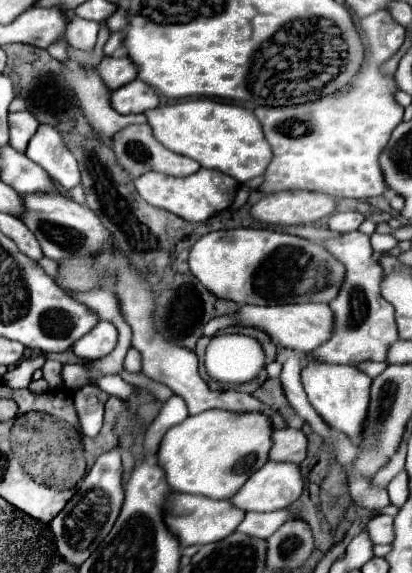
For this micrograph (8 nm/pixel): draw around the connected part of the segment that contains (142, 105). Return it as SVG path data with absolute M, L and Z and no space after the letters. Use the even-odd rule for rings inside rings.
M132 80L110 94L110 104L120 114L144 114L146 110L158 106L158 94L148 84Z

